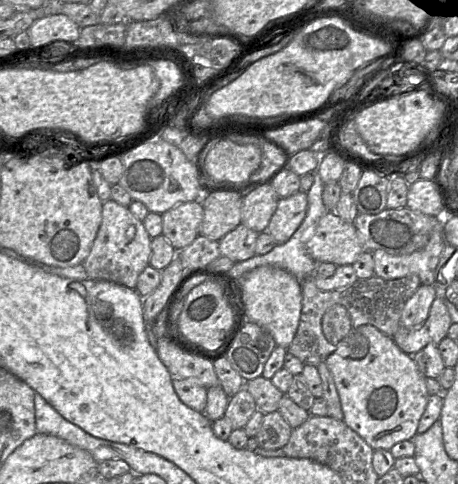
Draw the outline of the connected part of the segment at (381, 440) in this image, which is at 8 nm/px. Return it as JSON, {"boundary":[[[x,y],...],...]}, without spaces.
{"boundary":[[[362,325],[359,332],[368,339],[369,350],[362,359],[351,359],[333,352],[325,363],[332,374],[343,412],[344,423],[355,431],[373,449],[390,450],[396,443],[410,440],[417,434],[419,420],[428,403],[425,378],[413,357],[401,351],[392,337],[372,325]]]}

